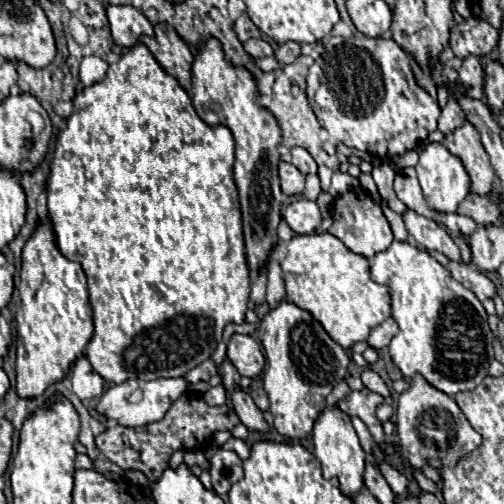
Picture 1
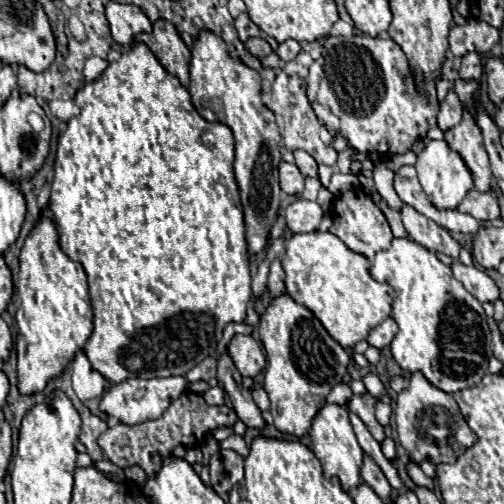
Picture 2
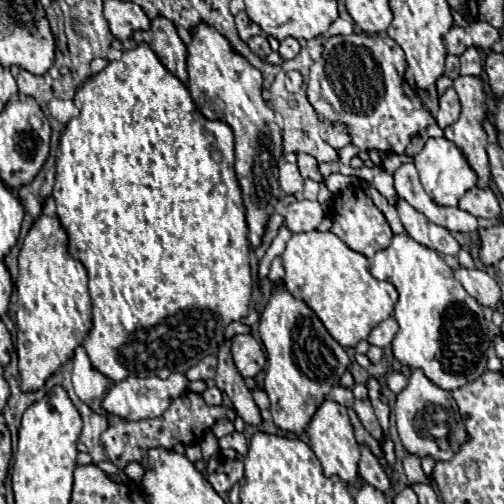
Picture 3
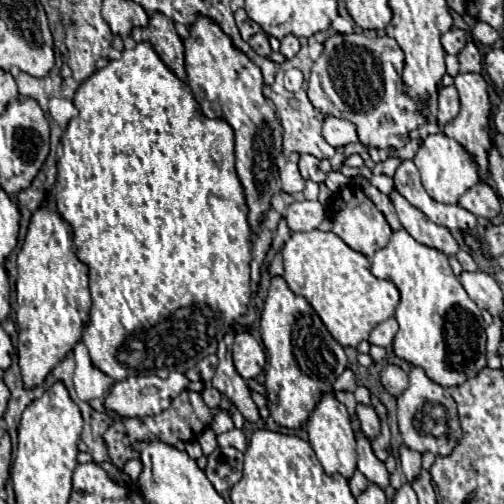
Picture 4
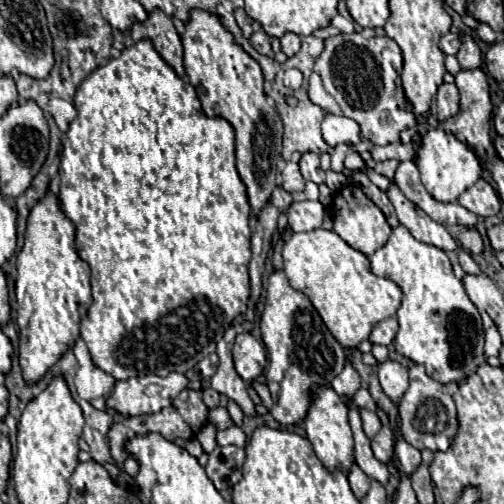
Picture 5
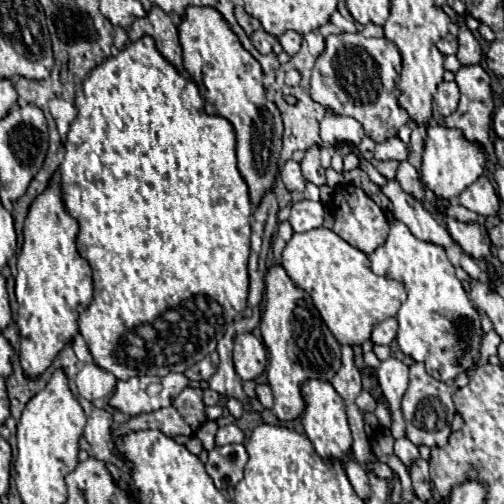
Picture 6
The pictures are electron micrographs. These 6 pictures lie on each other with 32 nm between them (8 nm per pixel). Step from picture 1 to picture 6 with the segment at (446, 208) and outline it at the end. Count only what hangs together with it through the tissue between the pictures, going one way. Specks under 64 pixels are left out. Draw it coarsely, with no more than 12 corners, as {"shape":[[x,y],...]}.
{"shape":[[430,126],[422,184],[454,200],[484,174],[460,132]]}

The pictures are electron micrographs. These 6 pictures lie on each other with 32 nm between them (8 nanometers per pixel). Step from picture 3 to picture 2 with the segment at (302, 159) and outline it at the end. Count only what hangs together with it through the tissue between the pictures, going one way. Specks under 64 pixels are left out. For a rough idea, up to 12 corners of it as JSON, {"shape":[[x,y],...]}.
{"shape":[[294,150],[304,176],[318,176],[318,164],[308,152]]}

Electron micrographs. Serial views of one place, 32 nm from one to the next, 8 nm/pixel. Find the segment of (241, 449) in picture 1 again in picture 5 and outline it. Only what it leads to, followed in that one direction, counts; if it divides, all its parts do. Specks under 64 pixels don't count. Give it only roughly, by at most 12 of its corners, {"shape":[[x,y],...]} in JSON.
{"shape":[[238,426],[218,432],[218,446],[246,448],[246,436]]}

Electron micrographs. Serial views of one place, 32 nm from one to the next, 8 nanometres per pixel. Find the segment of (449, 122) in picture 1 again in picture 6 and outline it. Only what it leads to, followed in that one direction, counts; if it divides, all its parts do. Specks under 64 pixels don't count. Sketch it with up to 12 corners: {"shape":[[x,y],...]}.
{"shape":[[442,82],[434,102],[442,118],[458,108],[456,82]]}

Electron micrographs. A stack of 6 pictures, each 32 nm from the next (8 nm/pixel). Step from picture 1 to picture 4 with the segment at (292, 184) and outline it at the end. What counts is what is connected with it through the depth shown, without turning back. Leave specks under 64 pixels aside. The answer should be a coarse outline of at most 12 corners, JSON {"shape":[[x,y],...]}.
{"shape":[[286,162],[280,168],[280,184],[286,194],[304,190],[298,164]]}

